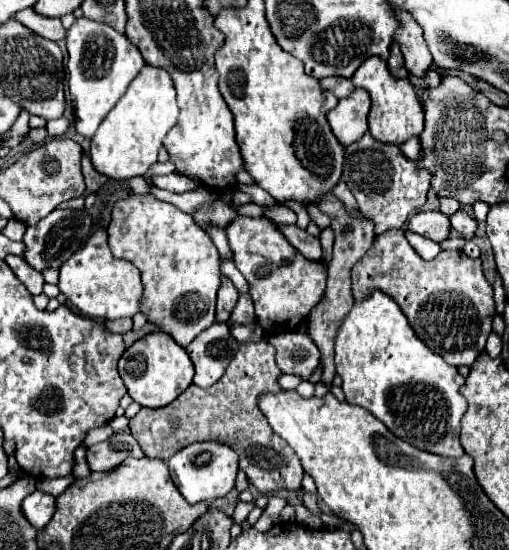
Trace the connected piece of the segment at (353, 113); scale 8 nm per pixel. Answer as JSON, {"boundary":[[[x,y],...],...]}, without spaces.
{"boundary":[[[355,89],[349,97],[341,99],[339,105],[327,113],[327,121],[343,147],[359,141],[359,137],[367,133],[369,105],[369,93],[363,89]]]}

